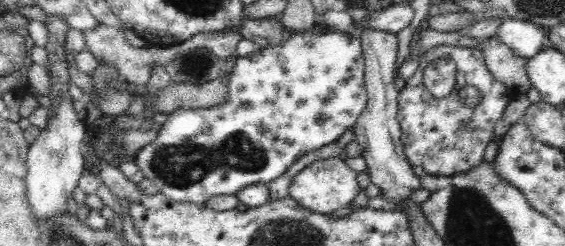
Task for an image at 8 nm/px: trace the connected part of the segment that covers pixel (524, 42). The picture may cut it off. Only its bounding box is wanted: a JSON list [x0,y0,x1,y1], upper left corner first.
[498,18,547,59]

